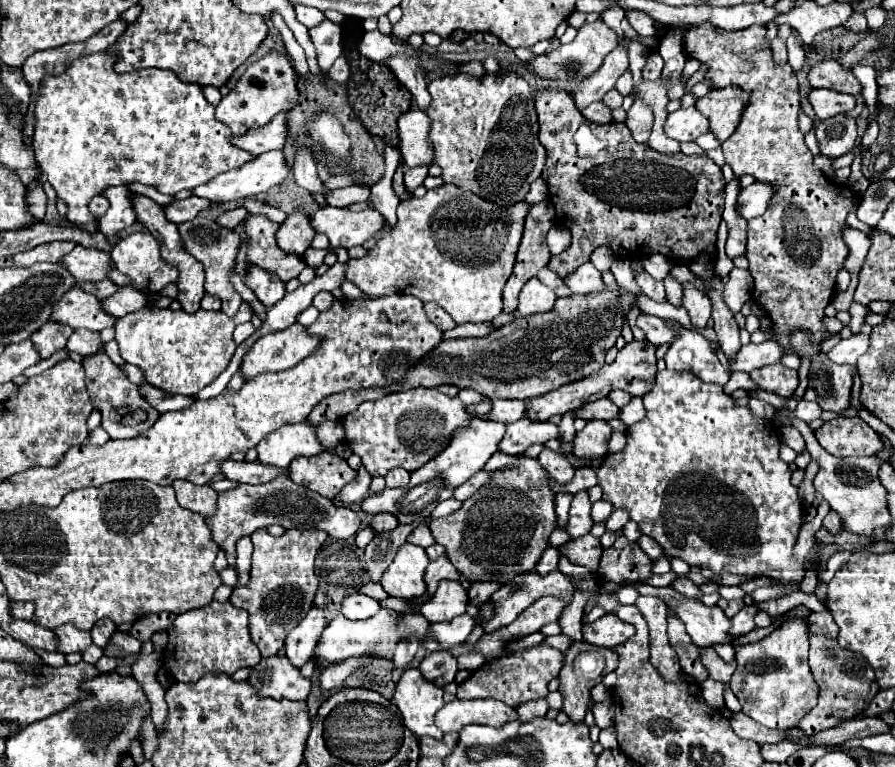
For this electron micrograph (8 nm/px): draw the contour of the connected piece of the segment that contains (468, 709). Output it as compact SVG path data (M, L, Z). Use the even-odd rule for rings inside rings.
M453 699L435 715L435 725L443 733L459 733L467 725L489 725L489 727L503 727L507 721L517 719L515 709L507 707L497 699L471 699L461 701Z

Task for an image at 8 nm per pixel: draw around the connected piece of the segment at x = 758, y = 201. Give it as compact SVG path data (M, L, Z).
M755 181L753 185L745 187L739 195L739 211L749 221L753 217L759 217L767 211L771 197L777 193L777 187L773 183L761 183Z

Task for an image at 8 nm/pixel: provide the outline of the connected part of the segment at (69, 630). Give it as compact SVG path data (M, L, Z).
M63 625L55 633L61 641L61 649L59 649L61 653L71 653L71 651L83 653L91 645L91 633L81 631L81 629L73 629L73 625Z

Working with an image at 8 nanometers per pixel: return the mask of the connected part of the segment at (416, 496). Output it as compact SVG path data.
M483 399L479 403L467 405L467 413L471 415L471 421L467 427L455 429L451 435L449 445L431 461L427 461L421 469L411 473L411 481L405 489L383 489L383 493L371 495L363 499L363 509L367 513L393 513L399 523L409 523L421 517L429 517L431 511L445 499L453 497L455 487L463 485L467 479L471 479L477 471L485 467L485 463L491 459L493 453L497 453L501 437L505 435L505 425L499 421L483 419L489 415L493 403L491 399Z

